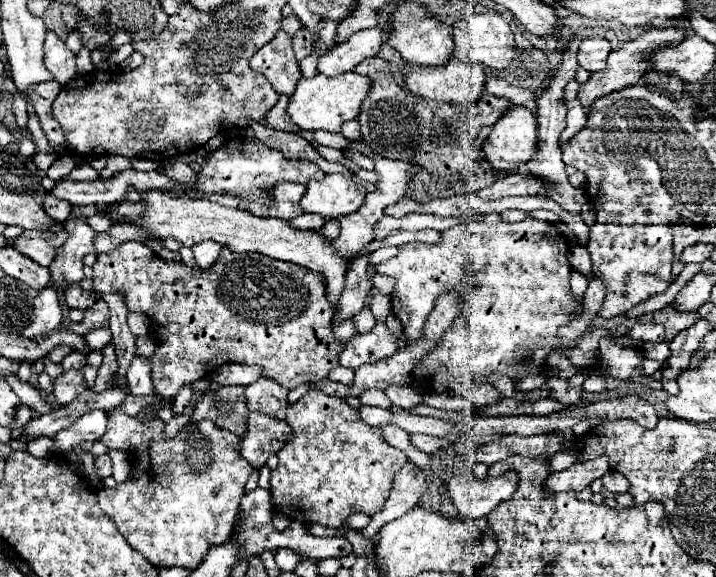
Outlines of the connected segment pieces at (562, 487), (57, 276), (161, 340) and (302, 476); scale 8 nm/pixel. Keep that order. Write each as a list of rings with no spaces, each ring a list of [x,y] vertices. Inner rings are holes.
[[[605,456],[593,458],[589,462],[571,466],[563,472],[555,472],[545,480],[545,492],[581,492],[593,480],[601,478],[609,470],[609,462]]]
[[[69,218],[65,224],[69,232],[67,242],[61,246],[55,262],[49,266],[53,276],[53,286],[59,292],[65,292],[69,284],[79,284],[83,276],[83,256],[95,252],[93,238],[95,230],[87,226],[85,218]]]
[[[123,242],[121,246],[117,246],[115,250],[111,252],[103,252],[103,254],[97,254],[97,262],[93,264],[93,288],[97,292],[103,292],[103,294],[121,294],[125,298],[125,304],[127,304],[127,310],[129,312],[143,312],[149,322],[151,322],[151,336],[157,344],[155,348],[155,354],[151,356],[151,380],[153,380],[153,386],[155,386],[155,392],[161,396],[161,398],[169,398],[173,400],[181,386],[185,384],[191,384],[199,378],[205,376],[205,366],[223,366],[227,362],[235,362],[235,364],[257,364],[261,368],[261,376],[263,378],[271,378],[275,380],[277,384],[281,384],[283,388],[297,388],[299,384],[309,384],[309,382],[319,382],[319,380],[325,380],[331,372],[331,368],[339,366],[339,360],[337,356],[341,354],[341,348],[345,346],[343,342],[335,340],[333,336],[333,306],[329,304],[327,296],[325,296],[325,280],[321,274],[317,272],[311,272],[307,268],[301,268],[297,264],[289,264],[289,262],[281,262],[281,260],[273,260],[269,256],[263,256],[259,252],[245,252],[245,254],[233,254],[229,252],[227,248],[223,248],[219,260],[207,268],[207,270],[191,270],[187,268],[183,262],[165,262],[163,258],[159,258],[155,252],[151,252],[145,244],[139,244],[139,242]]]
[[[309,390],[305,396],[287,408],[287,424],[293,428],[293,438],[279,450],[279,466],[271,472],[271,502],[277,512],[291,520],[325,526],[343,526],[347,516],[363,512],[373,516],[379,512],[389,496],[393,476],[407,462],[407,454],[391,448],[381,430],[361,420],[359,412],[353,410],[345,400],[331,398],[321,390]]]

